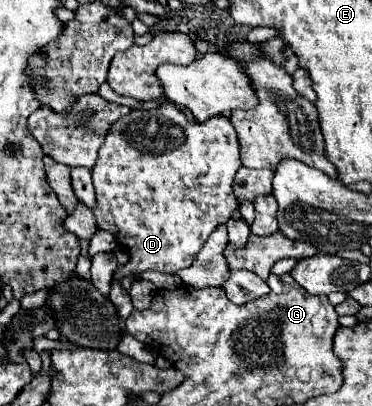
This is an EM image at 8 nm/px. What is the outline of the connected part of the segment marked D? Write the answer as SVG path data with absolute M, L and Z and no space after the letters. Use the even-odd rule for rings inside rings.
M163 102L153 110L131 110L131 114L113 122L91 172L97 196L93 208L97 228L111 232L131 254L129 262L117 270L119 276L123 278L125 274L145 270L173 274L181 268L189 268L211 232L219 224L225 224L239 208L233 192L233 178L239 168L237 134L233 124L223 116L195 122L187 120L173 102Z

